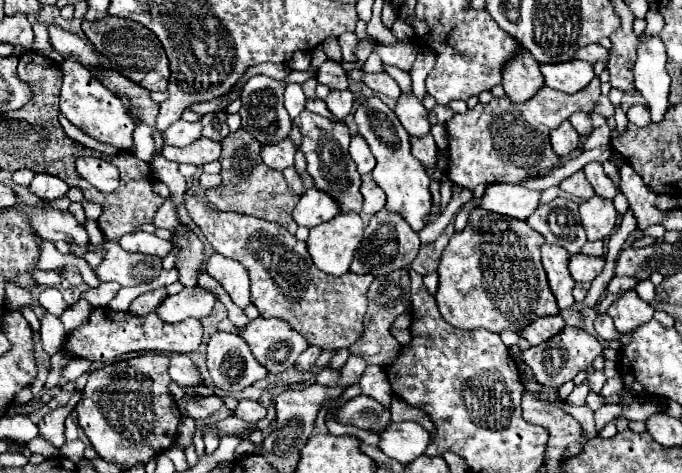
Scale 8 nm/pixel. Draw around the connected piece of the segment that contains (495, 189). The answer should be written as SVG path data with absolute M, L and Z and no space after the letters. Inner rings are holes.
M494 184L486 188L480 208L516 220L526 220L538 208L538 200L540 200L540 192L512 184Z

